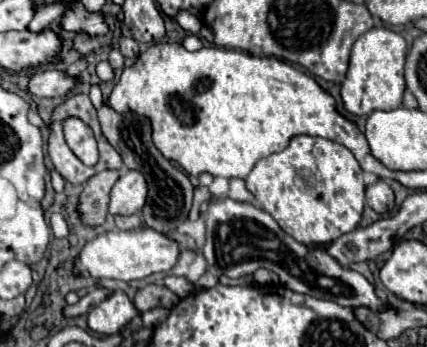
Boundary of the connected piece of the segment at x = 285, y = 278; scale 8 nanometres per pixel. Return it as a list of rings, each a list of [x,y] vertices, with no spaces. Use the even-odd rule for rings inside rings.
[[[222,199],[208,205],[208,235],[202,249],[208,261],[208,277],[244,277],[252,275],[258,267],[266,267],[280,277],[280,283],[296,293],[304,293],[316,299],[336,301],[346,307],[366,307],[374,313],[388,309],[388,303],[376,295],[372,283],[358,271],[342,267],[324,247],[308,247],[292,239],[264,209],[234,199]]]

